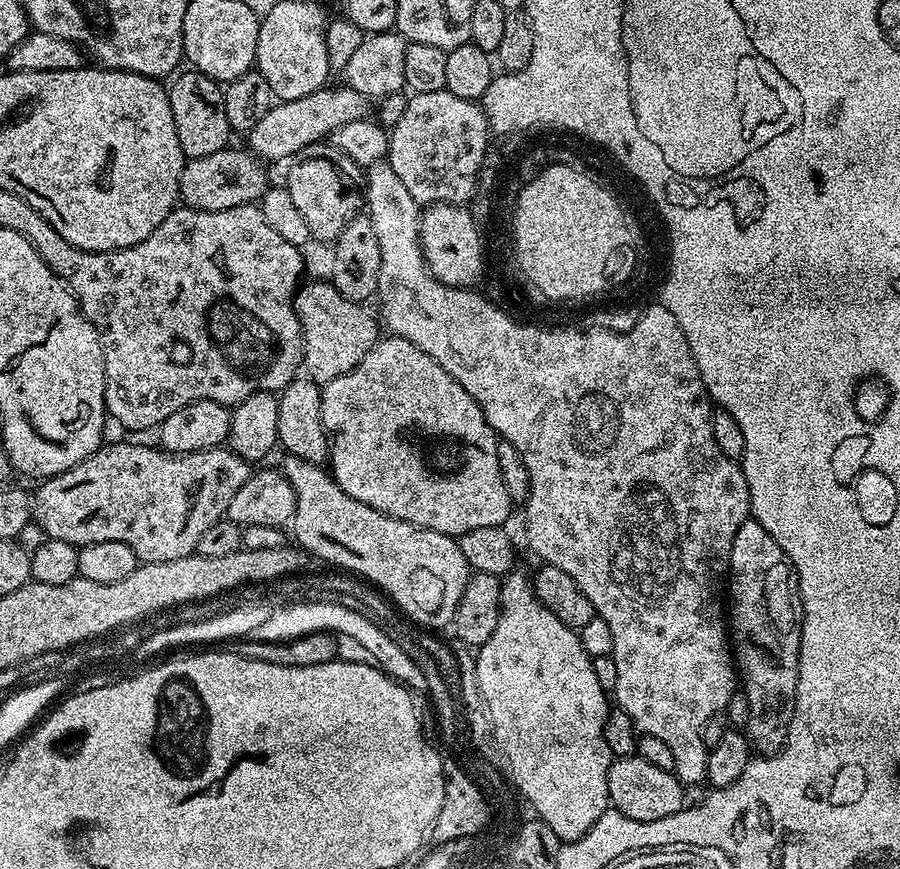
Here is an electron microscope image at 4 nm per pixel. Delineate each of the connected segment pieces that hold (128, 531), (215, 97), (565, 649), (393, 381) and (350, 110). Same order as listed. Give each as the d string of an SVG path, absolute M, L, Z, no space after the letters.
M124 440L118 441L117 444L108 443L101 443L96 452L87 456L82 462L78 462L78 466L74 466L57 476L47 477L41 483L44 485L37 492L33 491L31 493L32 520L34 524L37 524L44 531L43 535L47 539L70 542L77 546L83 546L90 542L126 542L126 546L130 546L130 550L134 550L137 561L145 564L166 563L178 558L186 558L188 555L196 552L196 547L199 539L202 538L202 534L206 534L206 530L210 526L214 526L214 522L225 519L230 506L230 498L234 498L234 493L242 487L242 482L246 482L246 478L250 478L254 471L253 465L249 461L244 460L238 454L234 454L232 449L227 446L207 448L201 452L182 452L177 454L165 452L156 446L151 448L148 444L127 444Z
M195 70L187 71L181 71L171 81L173 84L167 85L167 90L170 110L174 114L174 130L178 130L178 142L182 146L185 157L193 160L206 158L206 154L214 154L218 150L229 147L230 129L224 109L224 88L206 74Z
M513 570L503 577L500 585L500 617L498 618L498 626L494 626L494 634L490 634L490 638L486 638L486 642L480 645L475 656L476 664L474 664L474 671L478 674L482 698L490 708L490 718L493 719L496 742L503 753L504 759L509 764L512 784L536 808L537 817L548 822L551 830L554 830L554 834L557 835L561 842L571 842L582 838L590 830L590 826L594 826L594 822L598 822L598 818L602 818L602 814L609 811L610 805L608 802L606 778L614 759L610 746L606 746L606 738L604 737L606 718L610 711L610 700L602 690L602 686L598 686L598 678L594 674L592 657L586 654L586 650L582 650L582 642L579 635L573 629L567 628L558 618L554 618L554 614L550 614L550 610L546 610L546 606L538 599L536 591L532 588L531 579L527 575L524 577L520 570Z
M393 335L377 340L370 354L366 354L366 358L362 358L362 362L354 366L354 370L342 374L342 378L334 378L334 382L323 385L320 401L324 430L327 439L332 439L330 471L332 477L338 482L338 486L342 486L342 490L350 494L350 498L358 498L358 502L366 502L366 506L387 516L398 518L402 522L410 522L416 528L434 530L453 538L466 534L466 530L479 530L481 526L501 526L505 523L504 519L514 511L512 500L502 482L502 470L498 470L498 454L496 453L498 437L486 422L478 402L474 402L474 398L466 394L464 387L449 372L442 370L442 366L438 366L438 362L434 362L430 354L418 350L418 346L414 346L410 341Z
M339 86L319 88L314 94L306 94L306 98L294 98L273 103L272 108L246 134L247 147L255 152L261 160L291 161L299 157L311 144L327 141L338 126L346 126L346 122L358 122L369 115L369 97L358 94L358 90Z

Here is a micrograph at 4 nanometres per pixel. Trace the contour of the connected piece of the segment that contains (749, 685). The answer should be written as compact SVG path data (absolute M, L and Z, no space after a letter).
M751 518L742 522L742 526L738 526L738 534L734 534L734 546L730 550L726 573L726 612L730 617L730 651L738 673L738 684L746 702L750 702L750 719L746 729L749 745L760 756L777 755L785 747L790 722L796 713L800 631L804 611L800 601L800 579L787 554L778 542L774 542L774 538L770 538L768 531Z

